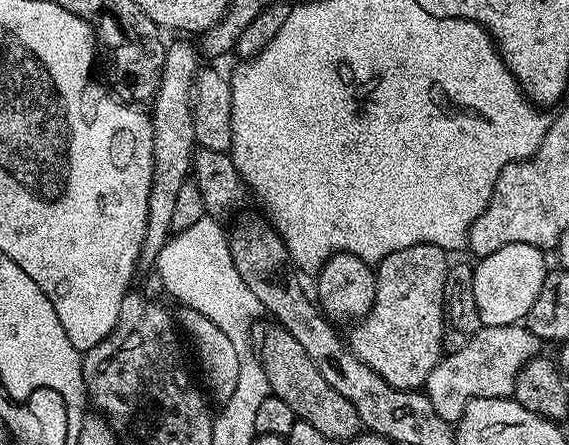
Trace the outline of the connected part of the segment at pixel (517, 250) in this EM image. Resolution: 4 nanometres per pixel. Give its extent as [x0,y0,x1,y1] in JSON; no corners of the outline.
[473,244,549,316]

